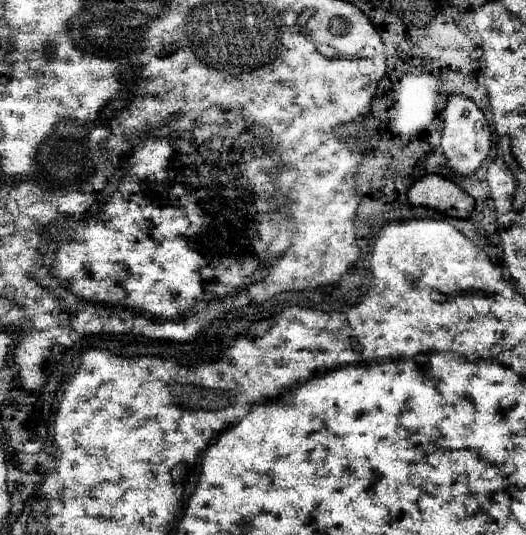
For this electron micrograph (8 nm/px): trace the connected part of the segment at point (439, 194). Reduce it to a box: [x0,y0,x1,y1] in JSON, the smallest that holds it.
[409,176,475,218]

